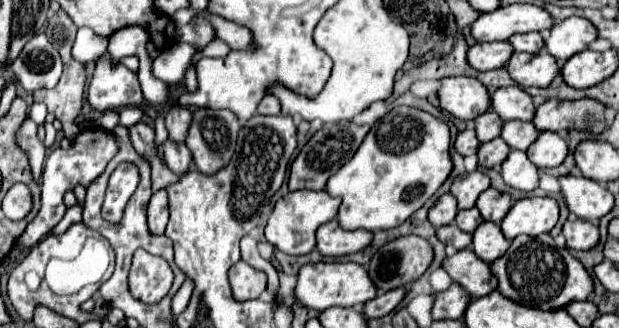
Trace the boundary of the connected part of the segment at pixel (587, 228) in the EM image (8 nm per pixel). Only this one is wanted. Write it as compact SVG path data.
M567 220L563 226L563 236L567 240L567 248L591 250L599 242L599 228L587 220Z

